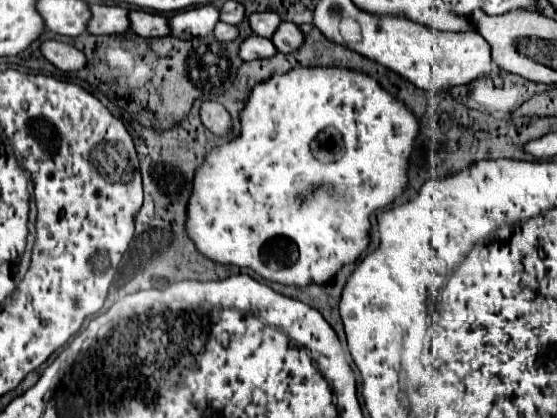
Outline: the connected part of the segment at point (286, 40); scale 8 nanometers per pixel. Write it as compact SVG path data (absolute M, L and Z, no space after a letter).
M282 22L276 28L276 32L272 36L272 42L274 42L274 46L276 46L278 52L292 52L292 50L300 48L300 44L302 44L302 32L300 32L300 28L296 24Z

